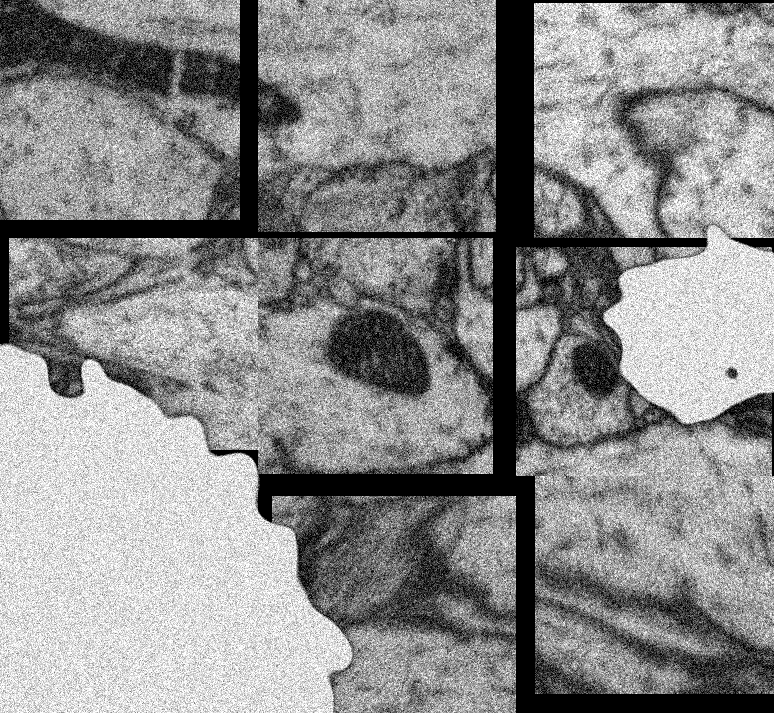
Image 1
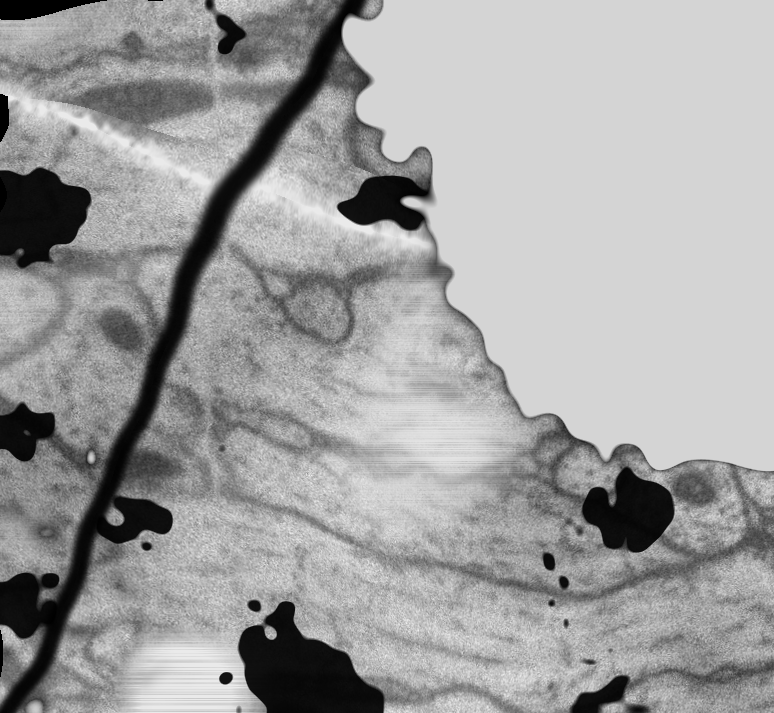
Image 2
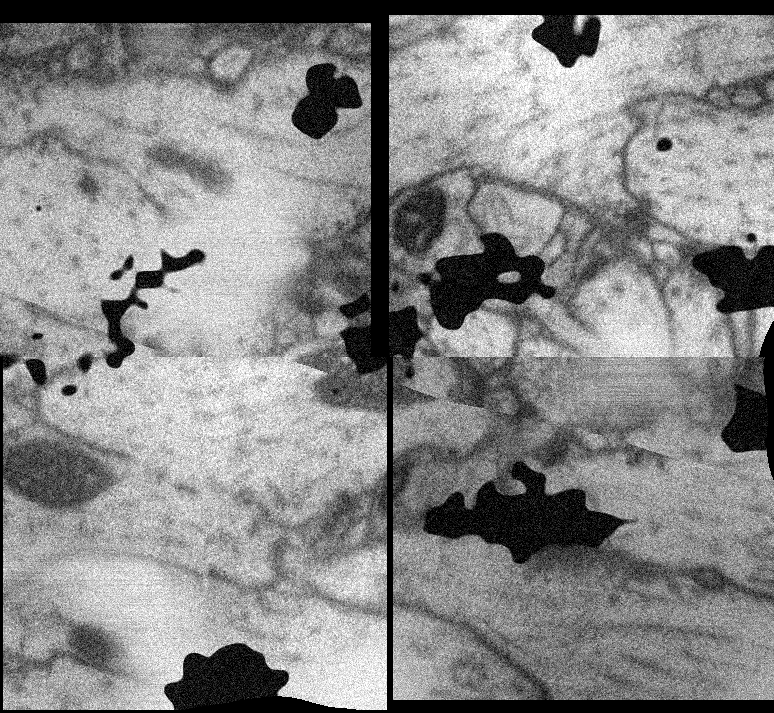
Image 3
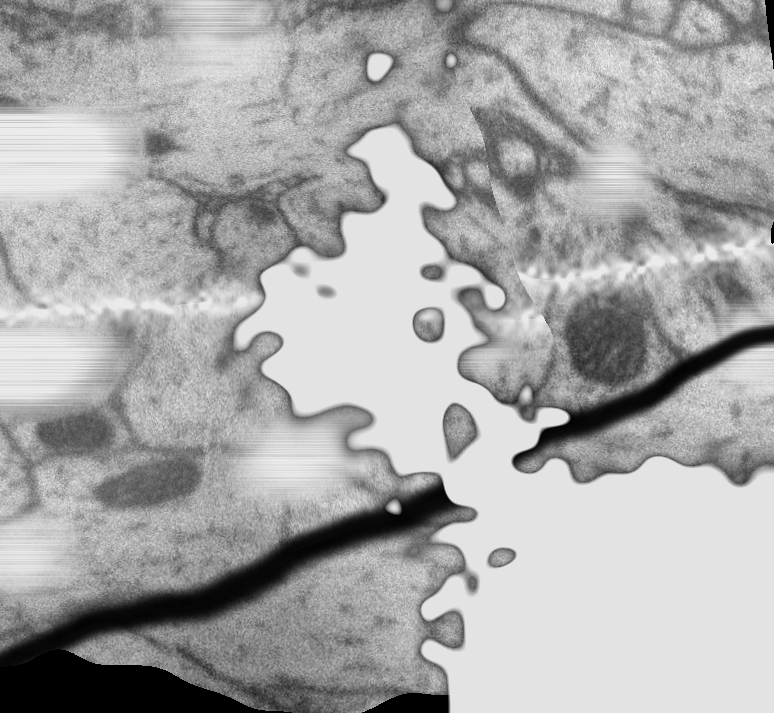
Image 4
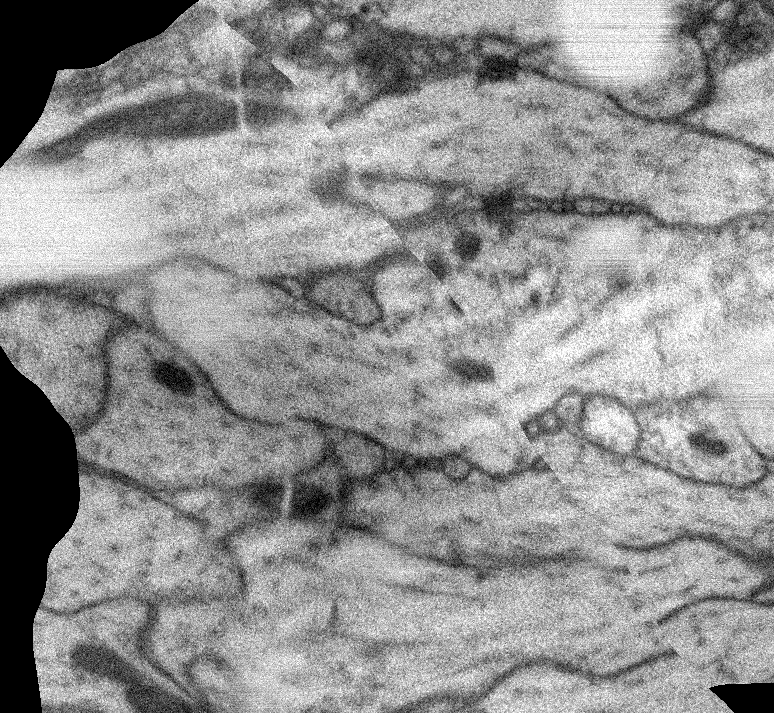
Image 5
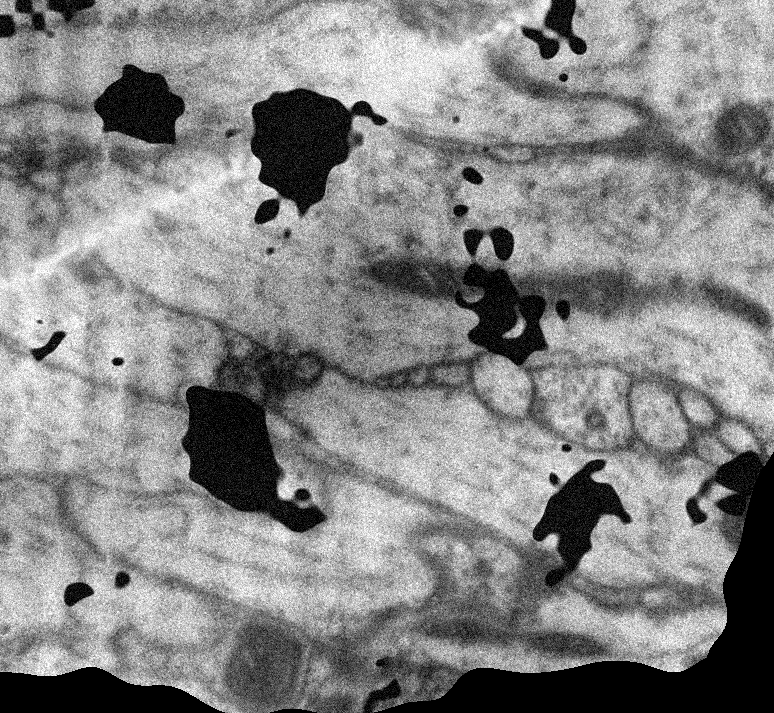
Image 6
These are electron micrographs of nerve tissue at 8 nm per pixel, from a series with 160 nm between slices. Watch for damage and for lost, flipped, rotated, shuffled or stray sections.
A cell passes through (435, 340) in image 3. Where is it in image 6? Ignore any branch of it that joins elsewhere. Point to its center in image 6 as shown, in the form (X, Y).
(507, 387)

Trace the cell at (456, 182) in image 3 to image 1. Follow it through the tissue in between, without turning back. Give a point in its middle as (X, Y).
(471, 185)

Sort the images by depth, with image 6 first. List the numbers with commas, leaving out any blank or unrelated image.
6, 5, 2, 4, 1, 3

